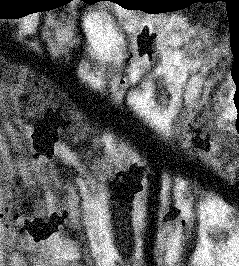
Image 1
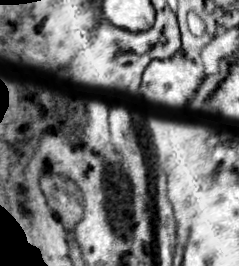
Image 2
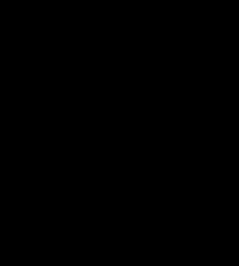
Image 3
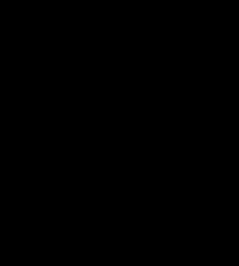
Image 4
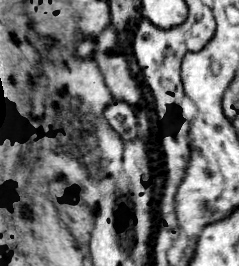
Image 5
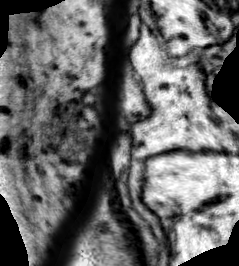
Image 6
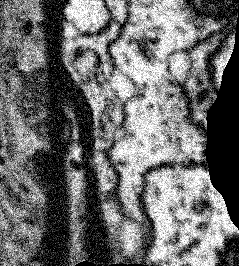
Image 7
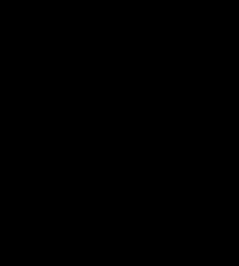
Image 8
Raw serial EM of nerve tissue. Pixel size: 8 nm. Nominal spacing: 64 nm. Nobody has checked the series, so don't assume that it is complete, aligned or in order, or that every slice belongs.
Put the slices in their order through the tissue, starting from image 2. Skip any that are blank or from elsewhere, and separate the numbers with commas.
2, 5, 1, 7, 6

